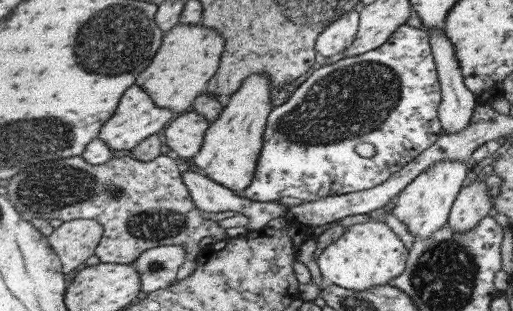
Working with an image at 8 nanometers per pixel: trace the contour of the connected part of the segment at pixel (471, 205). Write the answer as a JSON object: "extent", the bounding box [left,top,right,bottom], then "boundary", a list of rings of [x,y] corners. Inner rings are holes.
{"extent":[446,178,492,232],"boundary":[[[475,178],[457,192],[446,219],[452,230],[466,232],[492,214],[492,198],[487,190],[484,180]]]}

